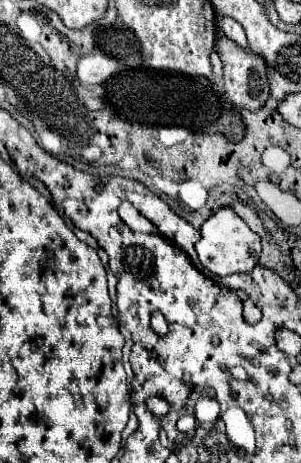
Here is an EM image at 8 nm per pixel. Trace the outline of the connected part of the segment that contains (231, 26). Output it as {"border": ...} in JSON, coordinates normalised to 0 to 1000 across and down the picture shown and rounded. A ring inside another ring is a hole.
{"border":[[[741,37],[734,45],[728,45],[728,63],[734,63],[734,71],[754,80],[754,84],[767,84],[767,89],[781,89],[794,102],[821,102],[821,80],[814,80],[814,63],[801,58],[801,50],[787,50],[781,41],[767,41],[767,37]]]}

